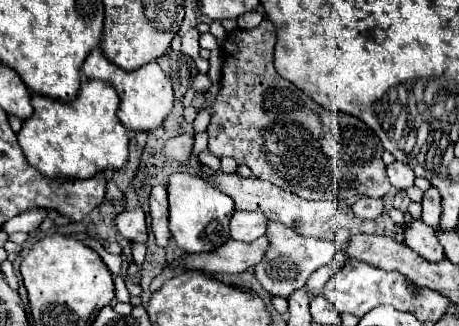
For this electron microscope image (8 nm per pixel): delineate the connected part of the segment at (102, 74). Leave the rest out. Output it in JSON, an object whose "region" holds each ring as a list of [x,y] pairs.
{"region":[[[95,47],[87,55],[87,59],[85,59],[81,69],[83,69],[87,79],[107,81],[117,89],[117,95],[121,99],[119,109],[117,109],[117,117],[131,131],[151,131],[151,129],[159,127],[165,121],[165,117],[171,113],[171,109],[173,109],[173,87],[171,87],[169,77],[157,65],[157,61],[145,63],[143,67],[139,67],[135,71],[123,71],[121,67],[113,65],[103,55],[103,51],[99,47]]]}

